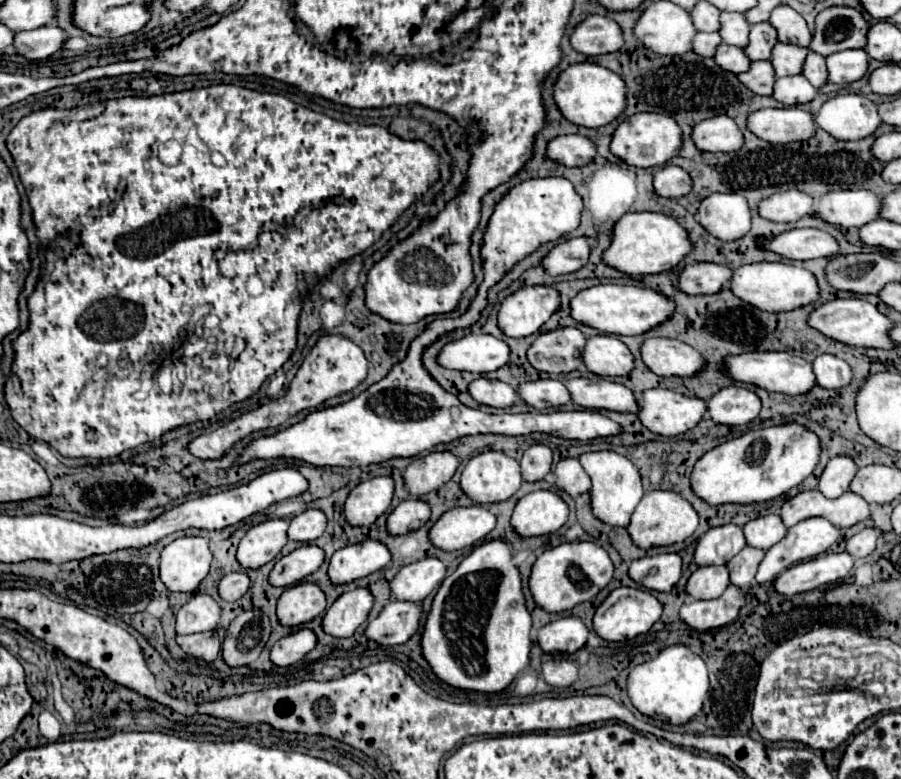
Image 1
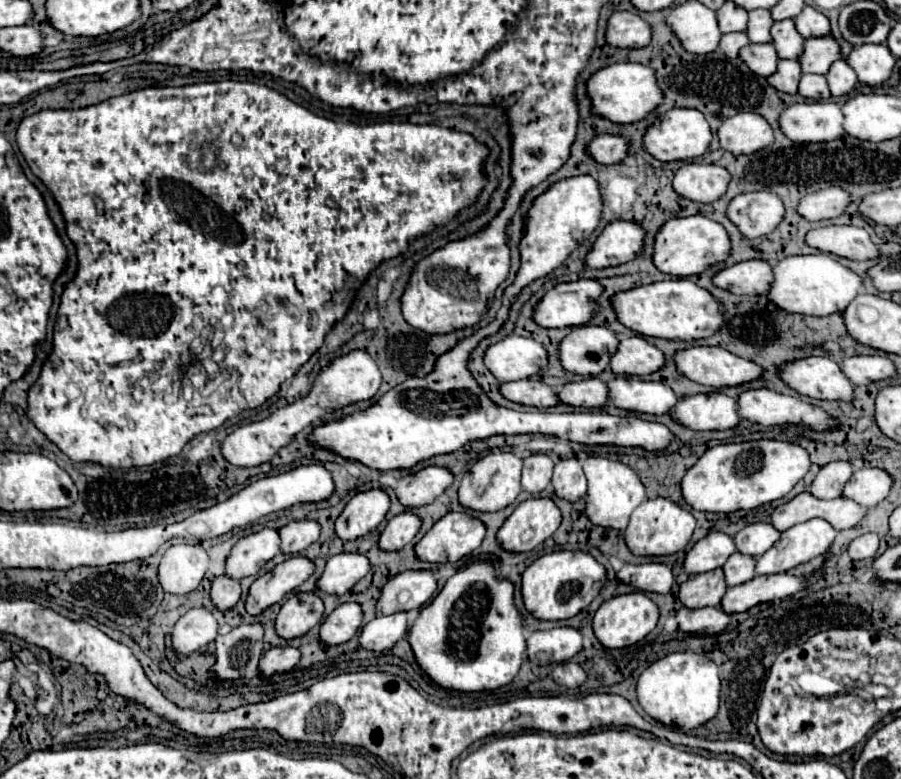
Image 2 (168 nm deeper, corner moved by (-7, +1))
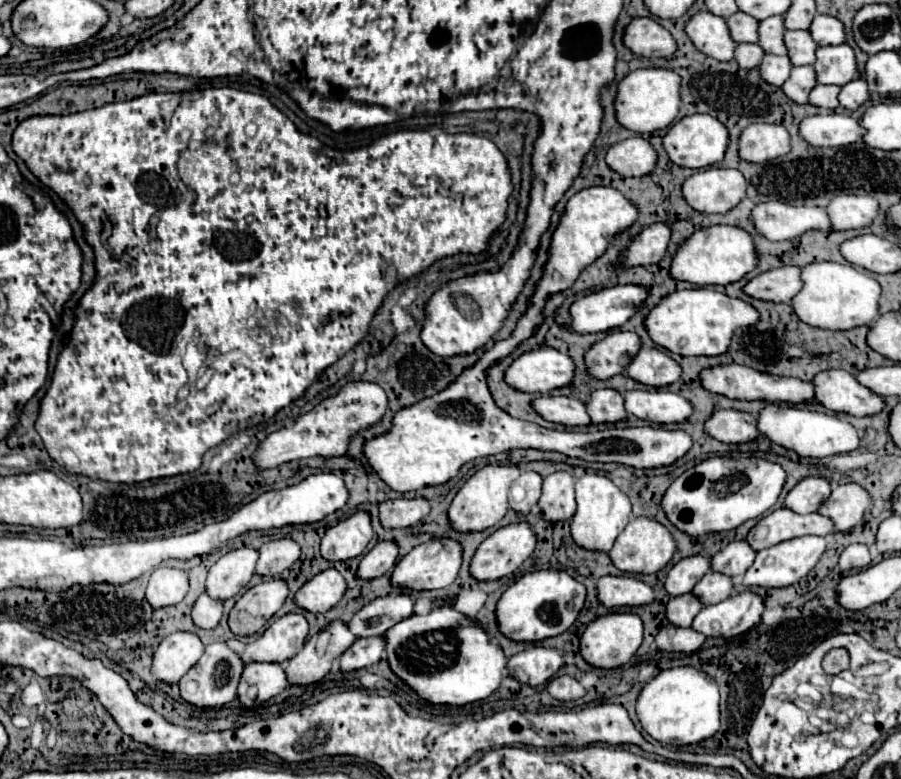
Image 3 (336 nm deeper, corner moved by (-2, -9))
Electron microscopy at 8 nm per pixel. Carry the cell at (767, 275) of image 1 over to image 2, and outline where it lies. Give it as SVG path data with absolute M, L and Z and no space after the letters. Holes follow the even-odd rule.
M829 253L785 257L773 265L773 275L775 281L769 285L767 299L787 313L801 315L829 315L835 311L843 311L863 287L861 277L843 267Z

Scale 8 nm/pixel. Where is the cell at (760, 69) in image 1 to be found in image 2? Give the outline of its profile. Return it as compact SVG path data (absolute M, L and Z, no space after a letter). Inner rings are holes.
M779 61L777 71L767 77L767 83L781 93L795 95L799 77L801 77L801 69L799 69L797 61Z

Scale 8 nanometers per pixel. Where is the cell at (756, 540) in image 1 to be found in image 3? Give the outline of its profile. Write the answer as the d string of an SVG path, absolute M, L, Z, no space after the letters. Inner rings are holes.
M732 541L710 559L710 569L728 577L740 577L754 563L756 551L746 541Z

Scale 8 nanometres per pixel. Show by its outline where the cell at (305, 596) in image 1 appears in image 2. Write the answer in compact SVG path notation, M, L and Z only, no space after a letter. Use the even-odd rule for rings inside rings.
M295 593L289 597L275 621L275 629L283 639L305 635L323 617L325 605L315 593Z

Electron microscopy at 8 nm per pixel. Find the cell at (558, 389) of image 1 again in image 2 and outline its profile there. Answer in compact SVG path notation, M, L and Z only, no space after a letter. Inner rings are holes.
M589 377L583 381L573 381L561 385L557 391L559 403L573 407L601 407L607 403L607 387L601 379Z

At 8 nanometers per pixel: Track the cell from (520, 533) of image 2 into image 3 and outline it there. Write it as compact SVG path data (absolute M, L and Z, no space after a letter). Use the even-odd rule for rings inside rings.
M514 523L486 537L476 549L470 575L478 581L496 581L514 573L534 551L536 537L528 523Z

